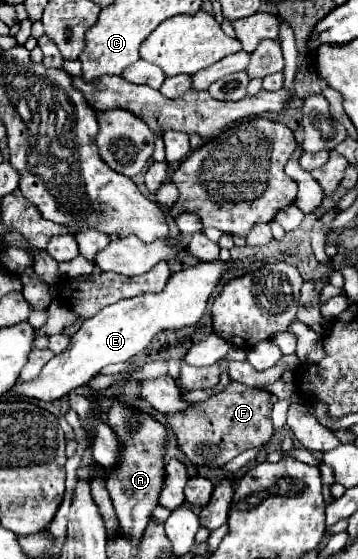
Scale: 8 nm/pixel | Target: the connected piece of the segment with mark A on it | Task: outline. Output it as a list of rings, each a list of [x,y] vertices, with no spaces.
[[[113,402],[111,410],[107,412],[107,422],[123,442],[123,458],[119,468],[109,470],[111,476],[107,480],[107,490],[111,494],[123,534],[131,534],[131,538],[143,538],[143,530],[147,528],[149,514],[157,506],[157,498],[163,486],[167,430],[151,416],[127,408],[119,402]]]

